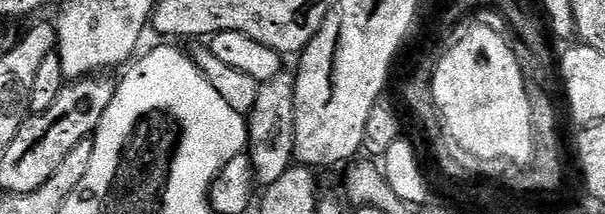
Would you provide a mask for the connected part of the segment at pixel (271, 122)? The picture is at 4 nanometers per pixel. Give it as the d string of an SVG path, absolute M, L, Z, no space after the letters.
M281 72L274 80L260 83L258 100L246 115L248 144L246 153L252 159L257 183L268 187L279 180L294 165L294 88L296 76L292 72Z

